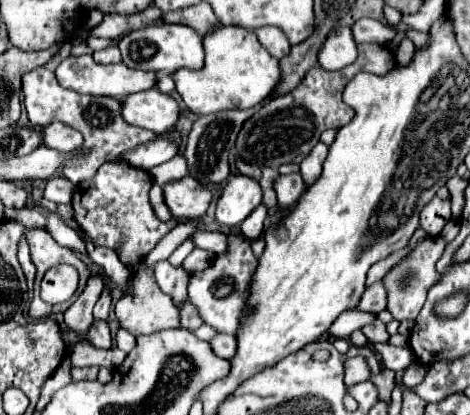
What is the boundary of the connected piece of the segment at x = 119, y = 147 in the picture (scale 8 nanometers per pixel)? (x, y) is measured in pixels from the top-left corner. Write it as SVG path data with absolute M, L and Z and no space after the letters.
M44 67L34 69L22 77L22 93L24 93L24 105L28 111L28 119L32 127L44 127L52 121L62 121L76 131L84 135L82 143L82 159L70 159L62 173L72 183L82 183L86 179L92 179L104 163L118 161L122 163L122 155L138 145L144 145L158 135L152 131L146 131L142 127L134 127L122 119L122 105L120 99L106 99L106 97L94 97L94 95L80 95L76 91L64 89L58 85L56 75Z

